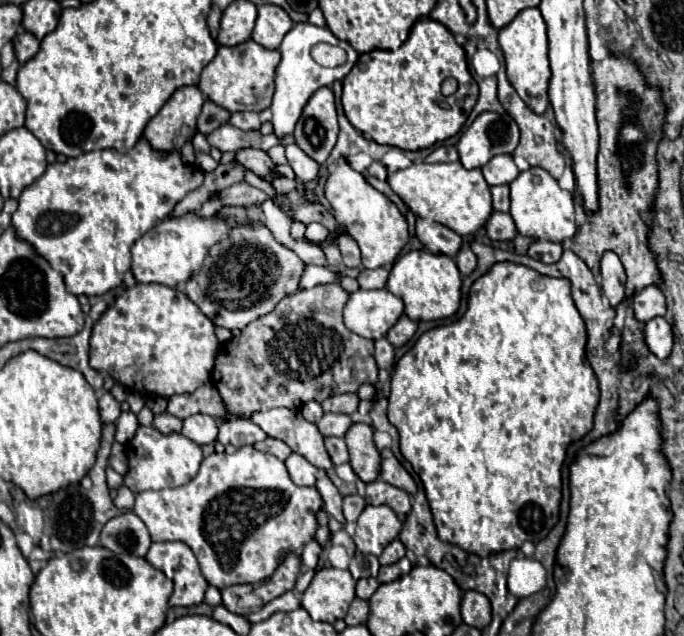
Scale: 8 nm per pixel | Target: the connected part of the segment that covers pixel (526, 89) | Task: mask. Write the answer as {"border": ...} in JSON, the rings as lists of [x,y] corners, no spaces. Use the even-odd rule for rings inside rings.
{"border":[[[538,8],[522,10],[508,26],[500,28],[498,34],[500,48],[506,60],[506,74],[510,84],[516,88],[518,96],[538,114],[542,114],[548,104],[548,82],[550,82],[550,66],[548,66],[548,38],[546,38],[546,24]]]}

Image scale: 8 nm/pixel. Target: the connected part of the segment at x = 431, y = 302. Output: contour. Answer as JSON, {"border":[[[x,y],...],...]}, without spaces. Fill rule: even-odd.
{"border":[[[410,250],[404,256],[400,256],[392,270],[390,278],[386,282],[386,288],[402,298],[406,306],[406,316],[410,320],[442,320],[452,316],[460,306],[460,286],[462,278],[456,268],[456,262],[446,254],[432,254],[430,250]]]}

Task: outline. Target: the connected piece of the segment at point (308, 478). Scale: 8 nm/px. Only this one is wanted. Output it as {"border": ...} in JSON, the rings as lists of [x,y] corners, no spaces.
{"border":[[[292,452],[288,456],[288,460],[286,460],[286,468],[288,468],[288,474],[290,474],[294,484],[298,484],[298,486],[314,486],[316,468],[304,456]]]}

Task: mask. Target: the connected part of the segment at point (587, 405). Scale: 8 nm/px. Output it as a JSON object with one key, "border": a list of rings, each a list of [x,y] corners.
{"border":[[[496,262],[486,274],[482,274],[472,284],[468,292],[468,306],[466,312],[460,316],[460,320],[424,332],[418,338],[418,342],[396,362],[396,368],[392,372],[392,390],[388,396],[388,420],[398,428],[402,456],[412,464],[414,472],[420,476],[426,488],[434,524],[442,540],[460,544],[466,552],[488,556],[490,552],[498,552],[504,548],[508,550],[520,548],[526,540],[540,542],[556,526],[558,506],[562,496],[560,468],[566,458],[566,448],[572,440],[580,440],[592,428],[592,420],[600,396],[598,380],[594,376],[592,366],[586,360],[584,348],[586,348],[586,324],[574,306],[568,278],[544,276],[528,266],[514,264],[514,262]]]}

